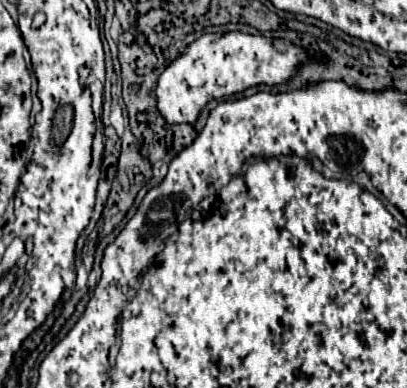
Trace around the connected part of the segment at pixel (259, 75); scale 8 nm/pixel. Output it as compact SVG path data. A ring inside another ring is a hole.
M242 32L204 34L160 74L156 86L158 110L170 124L192 124L210 100L232 96L256 84L282 84L300 62L306 62L306 52L286 40Z

